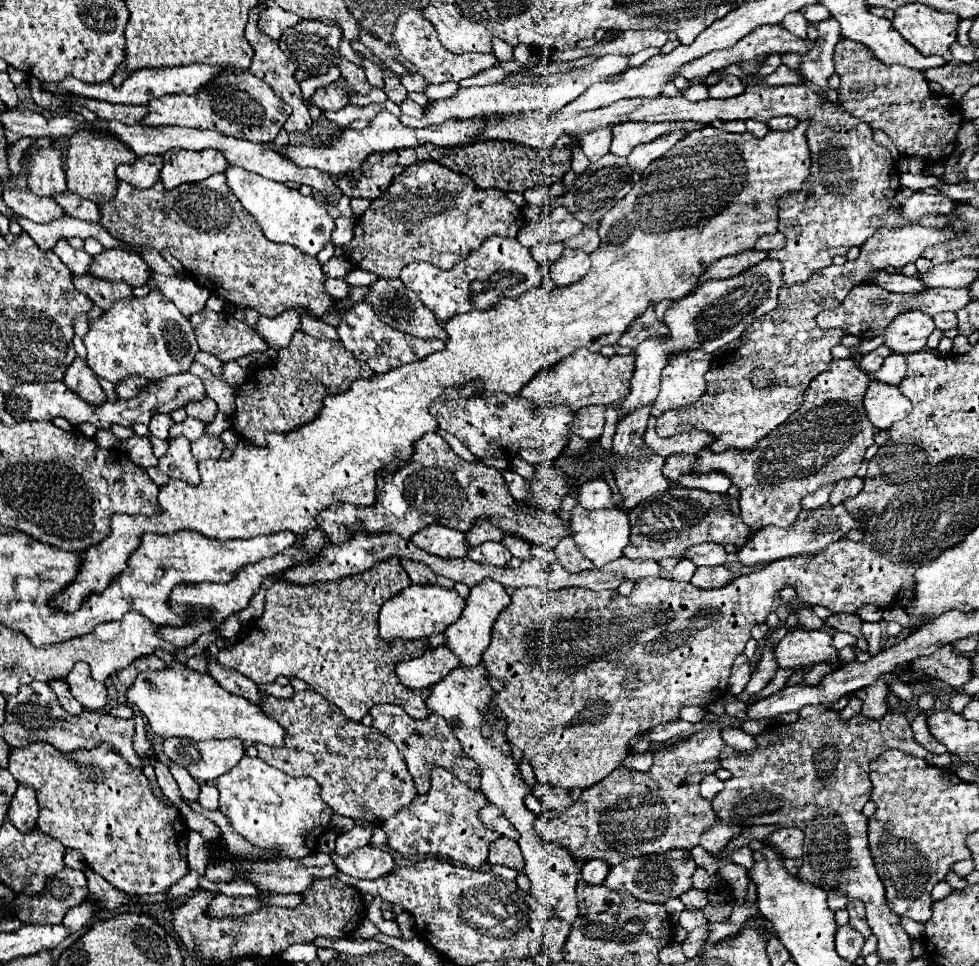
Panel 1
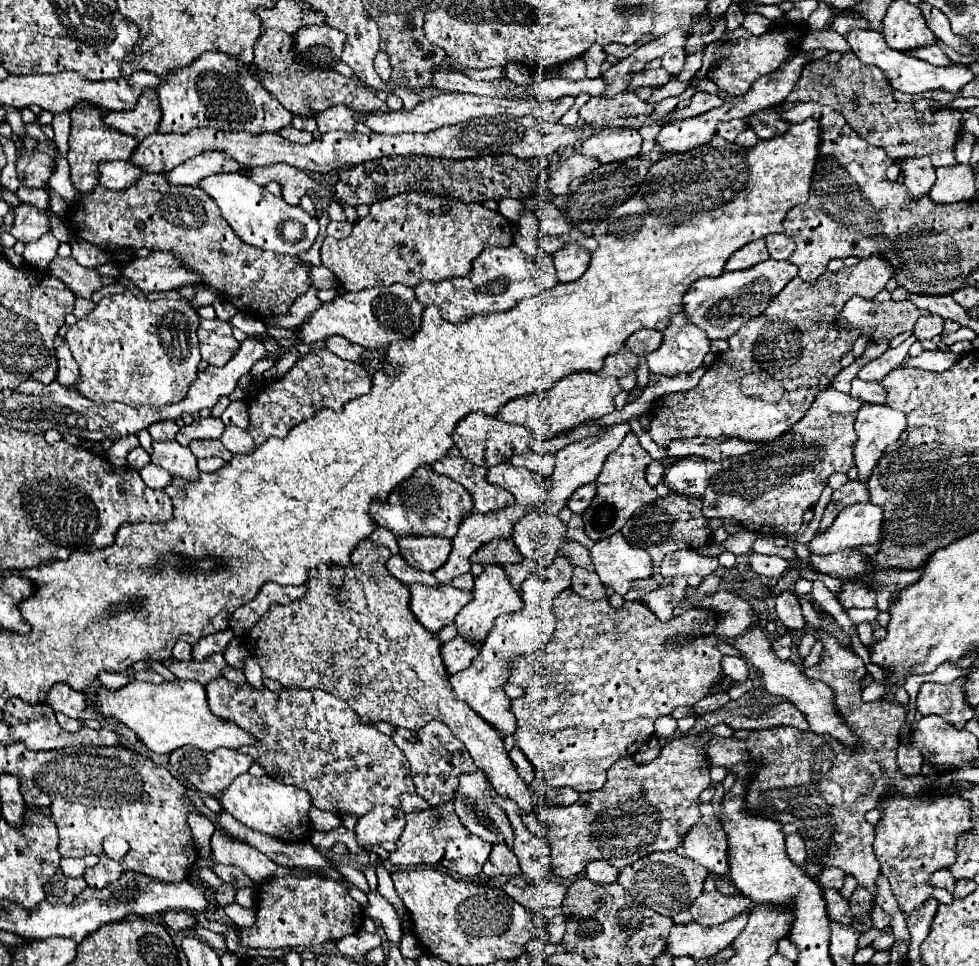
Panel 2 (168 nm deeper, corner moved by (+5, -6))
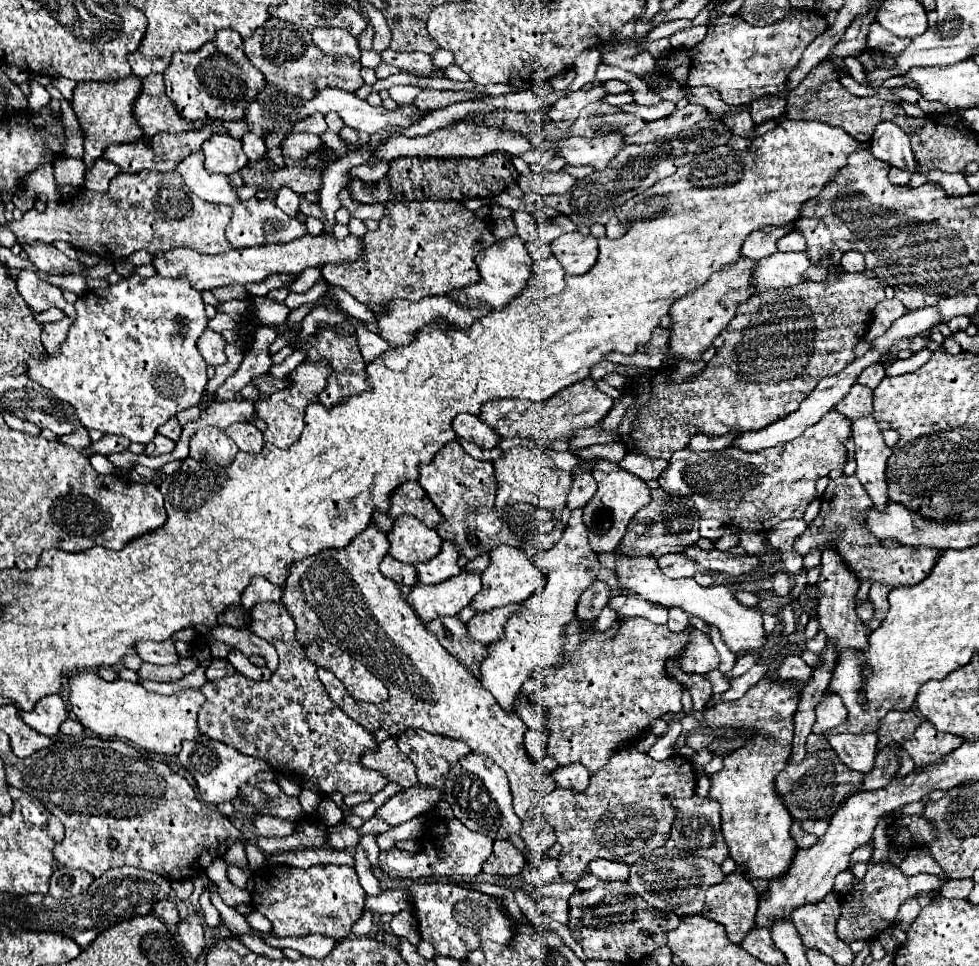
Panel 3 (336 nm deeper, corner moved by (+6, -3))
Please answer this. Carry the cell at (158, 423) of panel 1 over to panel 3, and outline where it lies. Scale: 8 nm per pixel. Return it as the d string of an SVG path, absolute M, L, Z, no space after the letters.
M171 417L167 423L163 423L163 427L159 427L159 433L165 435L165 437L169 437L169 439L173 439L173 441L179 441L181 431L183 431L183 427L177 421L177 417Z

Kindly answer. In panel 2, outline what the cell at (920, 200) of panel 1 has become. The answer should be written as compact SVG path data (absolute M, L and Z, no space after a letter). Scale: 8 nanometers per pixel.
M928 158L902 162L900 170L904 172L904 186L908 188L908 196L912 196L912 198L920 198L920 196L928 194L936 180L934 166Z

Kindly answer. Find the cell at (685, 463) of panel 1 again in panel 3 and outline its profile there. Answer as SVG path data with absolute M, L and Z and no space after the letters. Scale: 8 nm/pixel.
M627 453L623 461L619 461L619 467L633 473L635 477L643 479L643 481L649 481L649 479L657 479L661 475L661 471L665 469L665 461L655 461L655 459L649 459L645 455L635 455L635 453Z

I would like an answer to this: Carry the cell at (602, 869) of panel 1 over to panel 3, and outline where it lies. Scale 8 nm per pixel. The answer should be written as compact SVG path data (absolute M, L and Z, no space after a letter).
M595 859L589 863L589 869L593 875L597 875L603 881L627 881L629 875L629 865L625 863L615 863L615 861L607 861L607 859Z

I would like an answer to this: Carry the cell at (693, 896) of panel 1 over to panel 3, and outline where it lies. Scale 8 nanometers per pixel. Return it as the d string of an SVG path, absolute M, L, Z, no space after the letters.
M739 871L725 877L723 883L707 889L703 917L713 919L727 929L727 937L739 945L755 925L759 895L751 881Z

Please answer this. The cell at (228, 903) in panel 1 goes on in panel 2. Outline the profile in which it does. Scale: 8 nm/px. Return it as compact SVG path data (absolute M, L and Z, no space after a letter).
M170 910L170 912L164 912L162 918L164 918L164 924L168 928L172 928L174 932L200 926L198 918L194 918L194 914L190 914L190 912L174 912L174 910Z

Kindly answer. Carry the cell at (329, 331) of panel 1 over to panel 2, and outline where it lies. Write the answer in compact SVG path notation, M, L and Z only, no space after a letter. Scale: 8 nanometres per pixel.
M340 336L326 338L324 344L326 344L326 348L328 348L330 352L334 352L336 356L340 356L340 358L344 358L344 360L358 362L358 358L364 354L364 346L352 344L352 342L348 342L346 338L340 338Z

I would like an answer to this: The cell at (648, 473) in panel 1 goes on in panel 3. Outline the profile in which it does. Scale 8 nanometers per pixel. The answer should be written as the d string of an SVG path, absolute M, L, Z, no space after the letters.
M597 461L593 469L593 477L597 481L597 493L595 497L583 507L583 521L589 527L589 545L595 553L609 553L615 551L627 533L627 523L633 519L633 515L649 503L649 489L643 481L639 481L635 475L629 475L617 463L611 461Z

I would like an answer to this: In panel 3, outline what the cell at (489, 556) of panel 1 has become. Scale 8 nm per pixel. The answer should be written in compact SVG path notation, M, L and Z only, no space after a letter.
M451 441L435 453L435 459L431 463L419 465L417 481L443 515L443 523L435 531L443 541L451 541L459 549L459 555L465 555L471 561L477 555L487 553L503 543L513 547L523 545L523 541L495 513L493 501L497 483L491 461L473 459L457 441Z

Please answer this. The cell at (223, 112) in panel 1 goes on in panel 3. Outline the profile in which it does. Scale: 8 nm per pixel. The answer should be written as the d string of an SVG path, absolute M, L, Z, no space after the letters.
M219 29L211 43L193 53L175 53L171 65L163 73L165 93L187 121L219 119L239 121L255 95L265 87L263 75L251 65L243 53L243 39L237 31Z

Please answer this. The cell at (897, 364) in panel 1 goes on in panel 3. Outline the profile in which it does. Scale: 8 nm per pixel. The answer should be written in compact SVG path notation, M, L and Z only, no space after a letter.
M855 383L849 391L847 397L843 397L835 409L841 413L841 415L847 415L847 419L855 421L859 417L865 417L865 415L871 415L873 413L873 391L869 387L863 387L859 383Z

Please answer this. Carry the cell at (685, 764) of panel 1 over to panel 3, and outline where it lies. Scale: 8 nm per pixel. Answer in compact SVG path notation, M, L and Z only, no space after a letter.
M635 747L617 751L605 769L591 775L591 785L585 791L557 787L541 799L541 809L545 821L555 827L557 843L563 847L557 859L561 881L581 879L593 859L631 865L641 855L663 847L675 819L671 799L691 795L695 795L695 771L689 759L673 755L661 761L659 769L659 761L651 759L647 753L639 753Z

